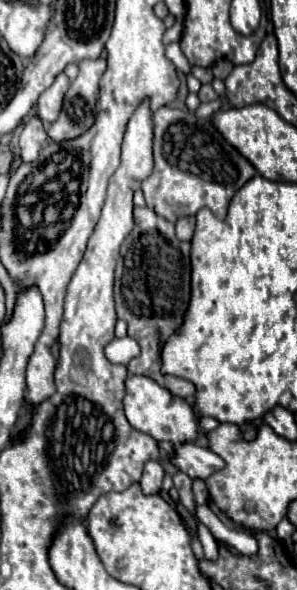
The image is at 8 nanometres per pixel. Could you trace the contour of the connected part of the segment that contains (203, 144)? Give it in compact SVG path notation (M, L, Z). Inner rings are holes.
M158 108L154 114L154 172L148 180L142 182L142 192L146 206L152 208L158 216L176 222L182 216L194 216L200 208L210 208L220 220L226 218L228 204L232 196L256 174L254 166L232 148L220 132L206 118L196 118L192 112L182 112L174 108Z

